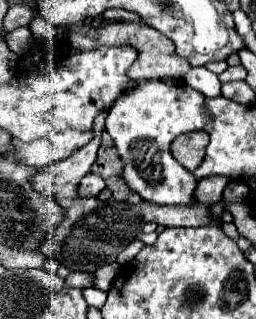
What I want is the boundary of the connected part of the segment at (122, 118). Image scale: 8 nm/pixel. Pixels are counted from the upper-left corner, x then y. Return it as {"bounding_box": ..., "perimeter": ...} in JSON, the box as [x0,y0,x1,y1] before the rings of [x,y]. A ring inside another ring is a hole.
{"bounding_box":[106,79,210,205],"perimeter":[[[158,79],[140,81],[130,95],[114,101],[108,117],[106,131],[110,133],[120,159],[124,161],[124,179],[132,191],[144,201],[156,205],[190,205],[194,203],[196,179],[186,171],[170,153],[174,137],[202,129],[210,117],[204,107],[204,95],[186,83],[166,85]]]}

